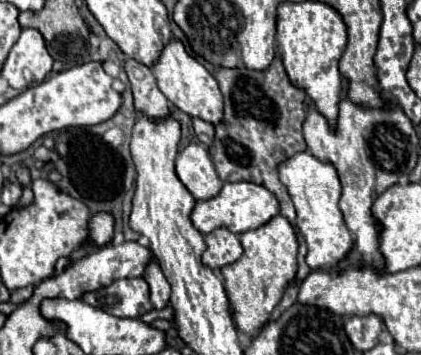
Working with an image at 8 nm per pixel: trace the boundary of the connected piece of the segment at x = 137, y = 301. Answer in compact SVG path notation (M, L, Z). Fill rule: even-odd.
M143 277L119 279L109 287L83 295L83 301L99 307L115 317L139 317L153 309L149 299L149 285Z

